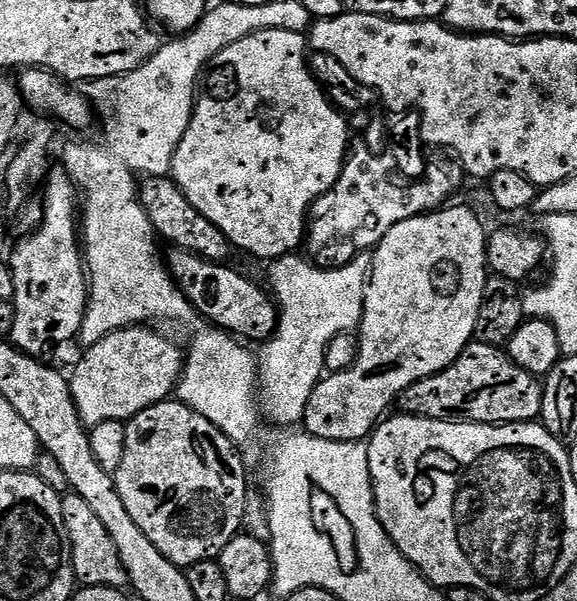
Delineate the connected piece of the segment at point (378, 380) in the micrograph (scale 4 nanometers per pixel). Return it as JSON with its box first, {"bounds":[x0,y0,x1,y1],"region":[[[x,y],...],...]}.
{"bounds":[304,207,488,441],"region":[[[450,207],[428,212],[425,216],[413,216],[392,226],[373,249],[362,323],[357,333],[358,356],[347,372],[329,373],[316,390],[312,390],[304,417],[305,431],[311,436],[325,440],[365,441],[391,411],[389,408],[402,391],[456,362],[458,355],[474,340],[476,318],[488,279],[488,232],[482,229],[472,209]]]}

